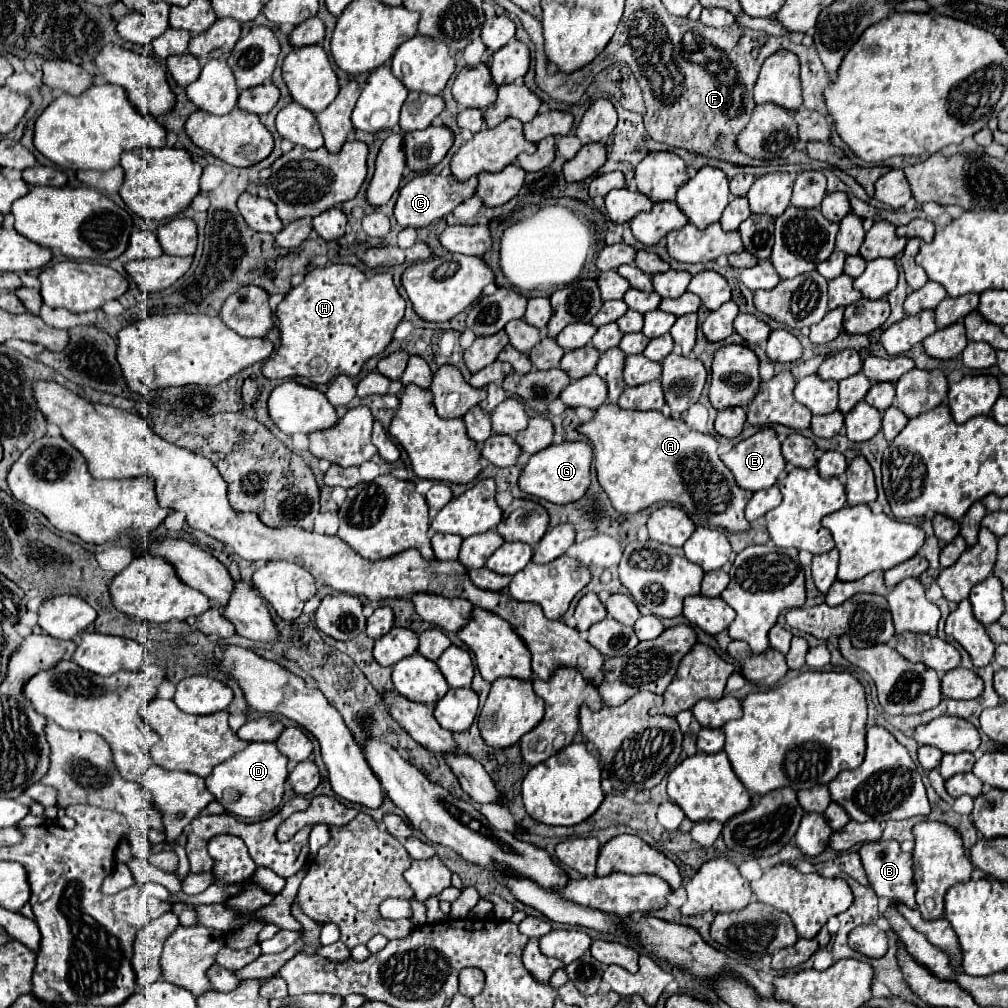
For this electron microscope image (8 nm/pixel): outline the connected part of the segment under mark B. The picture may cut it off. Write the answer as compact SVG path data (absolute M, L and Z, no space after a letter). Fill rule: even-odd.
M878 840L878 842L868 842L860 848L862 864L868 876L870 886L876 890L878 896L884 896L894 902L902 902L908 908L916 908L914 900L914 880L912 880L912 856L908 852L902 852L900 844L896 840Z

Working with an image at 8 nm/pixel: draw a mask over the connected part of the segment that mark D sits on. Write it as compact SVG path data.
M250 742L242 752L222 762L206 778L206 788L224 804L226 812L240 818L260 818L272 812L284 794L284 782L288 776L288 758L284 758L274 742Z

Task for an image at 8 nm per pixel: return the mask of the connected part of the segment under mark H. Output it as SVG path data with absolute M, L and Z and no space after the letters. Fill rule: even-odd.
M350 264L314 268L276 308L282 344L264 364L264 376L304 376L314 384L326 384L340 374L356 376L368 358L382 354L392 342L404 310L406 302L396 290L390 272L366 274Z

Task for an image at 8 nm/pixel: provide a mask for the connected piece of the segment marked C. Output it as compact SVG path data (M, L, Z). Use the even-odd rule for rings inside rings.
M418 174L416 178L412 178L400 192L398 192L398 200L394 206L394 216L396 222L406 228L406 226L414 226L414 228L424 228L428 224L432 224L434 220L440 220L444 216L448 216L458 204L462 204L466 198L476 194L476 186L478 186L478 178L472 176L466 182L458 182L454 176L440 176L440 174Z

